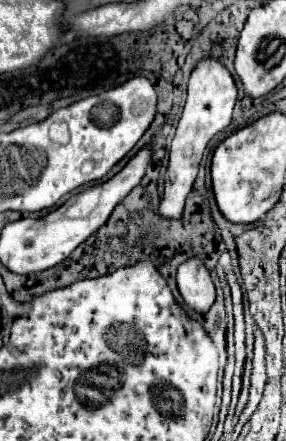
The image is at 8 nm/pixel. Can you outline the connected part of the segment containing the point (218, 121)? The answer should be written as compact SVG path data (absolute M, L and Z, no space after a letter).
M214 58L202 60L192 70L192 76L188 82L188 100L186 100L184 112L178 120L176 134L172 138L170 160L168 160L168 168L164 174L164 196L162 196L162 202L158 208L158 214L162 218L166 218L166 220L182 218L186 198L192 192L192 184L198 176L198 166L200 166L202 154L204 154L208 142L230 124L234 102L236 102L236 84L234 84L230 72L226 70L226 66Z

